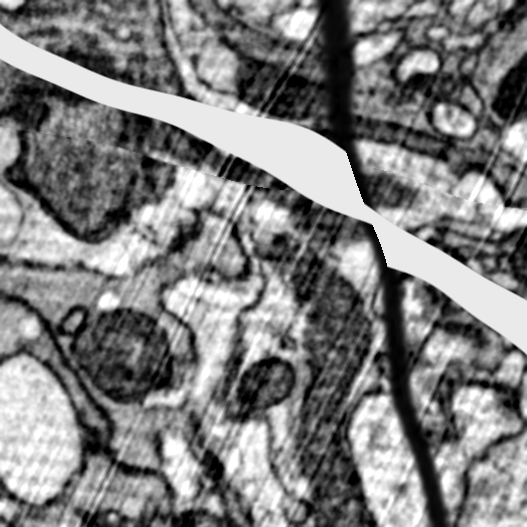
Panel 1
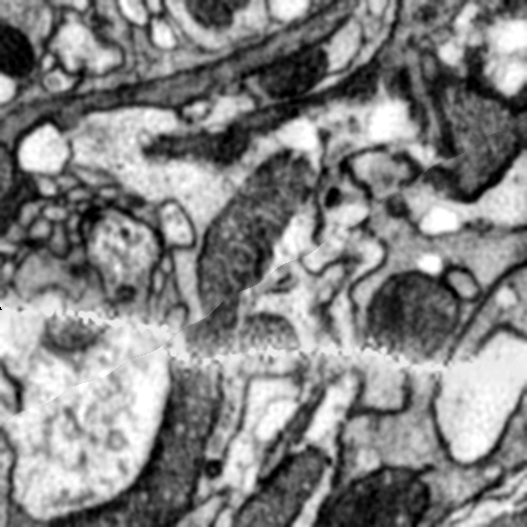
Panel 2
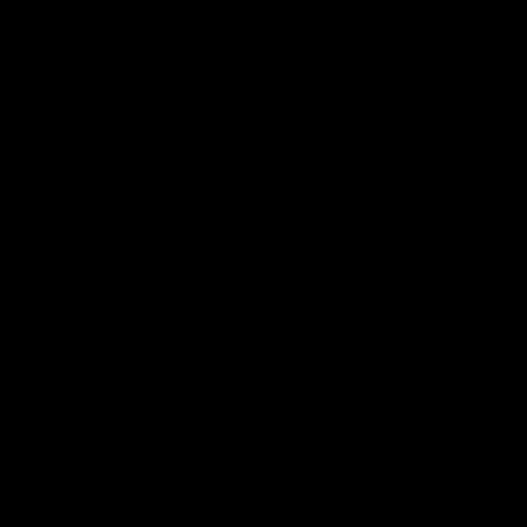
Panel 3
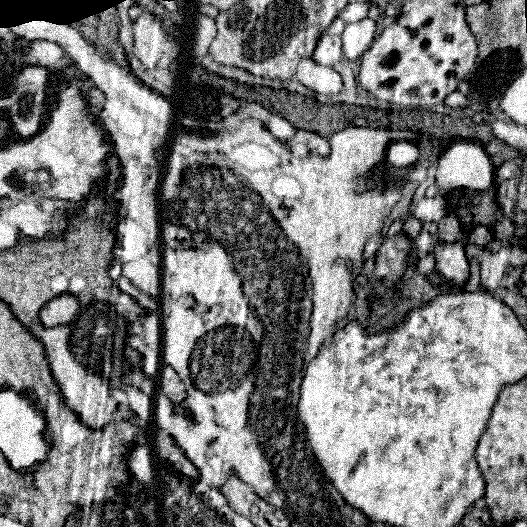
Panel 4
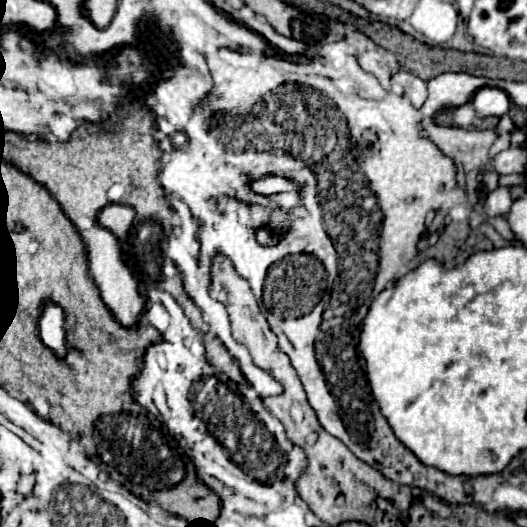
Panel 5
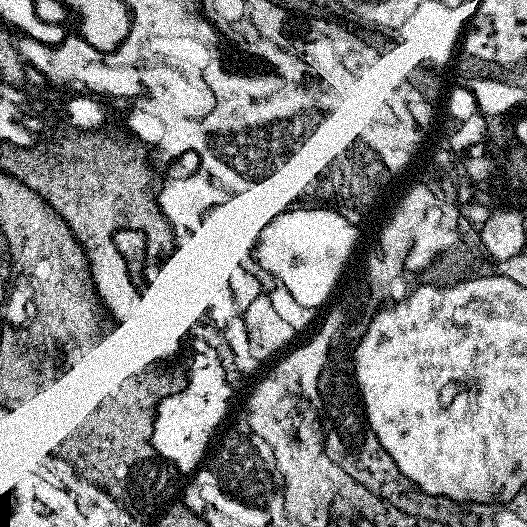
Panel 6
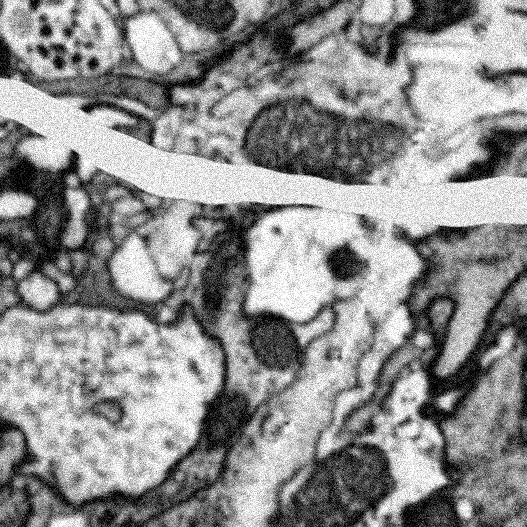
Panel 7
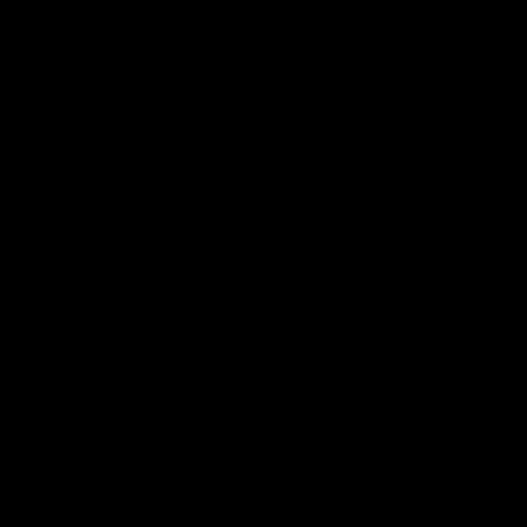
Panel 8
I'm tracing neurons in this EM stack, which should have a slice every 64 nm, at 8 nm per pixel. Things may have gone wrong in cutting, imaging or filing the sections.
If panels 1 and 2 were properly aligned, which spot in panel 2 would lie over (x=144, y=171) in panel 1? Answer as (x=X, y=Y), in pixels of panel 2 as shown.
(x=428, y=123)

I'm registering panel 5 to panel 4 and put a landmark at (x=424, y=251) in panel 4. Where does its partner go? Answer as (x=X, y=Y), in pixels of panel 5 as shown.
(x=503, y=200)

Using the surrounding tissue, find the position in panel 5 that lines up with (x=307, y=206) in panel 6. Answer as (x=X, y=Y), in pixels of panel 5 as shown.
(x=265, y=155)

